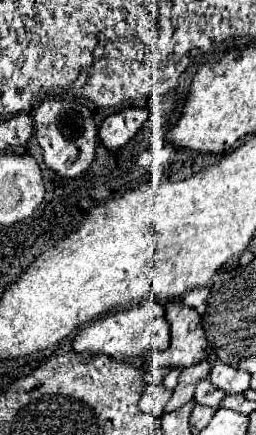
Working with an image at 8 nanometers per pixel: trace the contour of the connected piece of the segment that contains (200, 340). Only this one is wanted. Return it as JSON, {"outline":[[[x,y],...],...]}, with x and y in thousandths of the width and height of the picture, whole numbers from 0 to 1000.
{"outline":[[[695,692],[648,697],[672,779],[648,807],[586,811],[602,844],[742,844],[813,821],[813,784],[766,710]]]}

